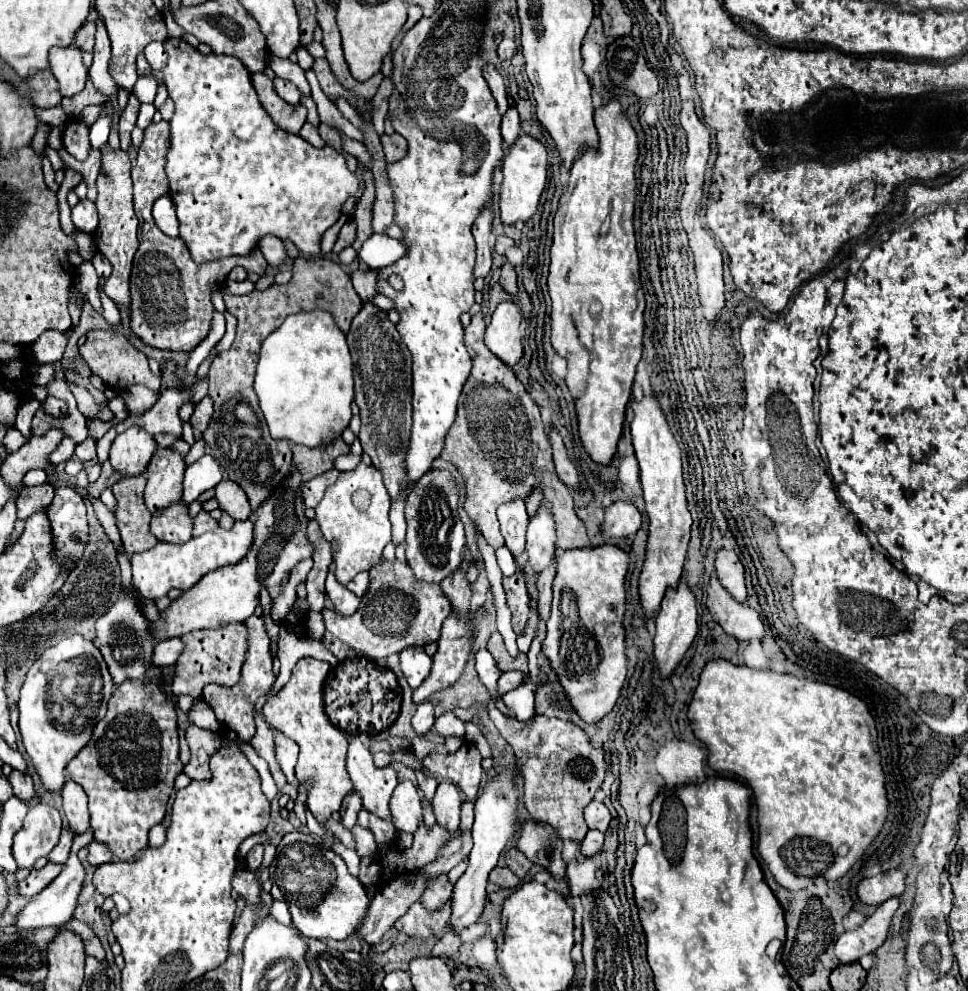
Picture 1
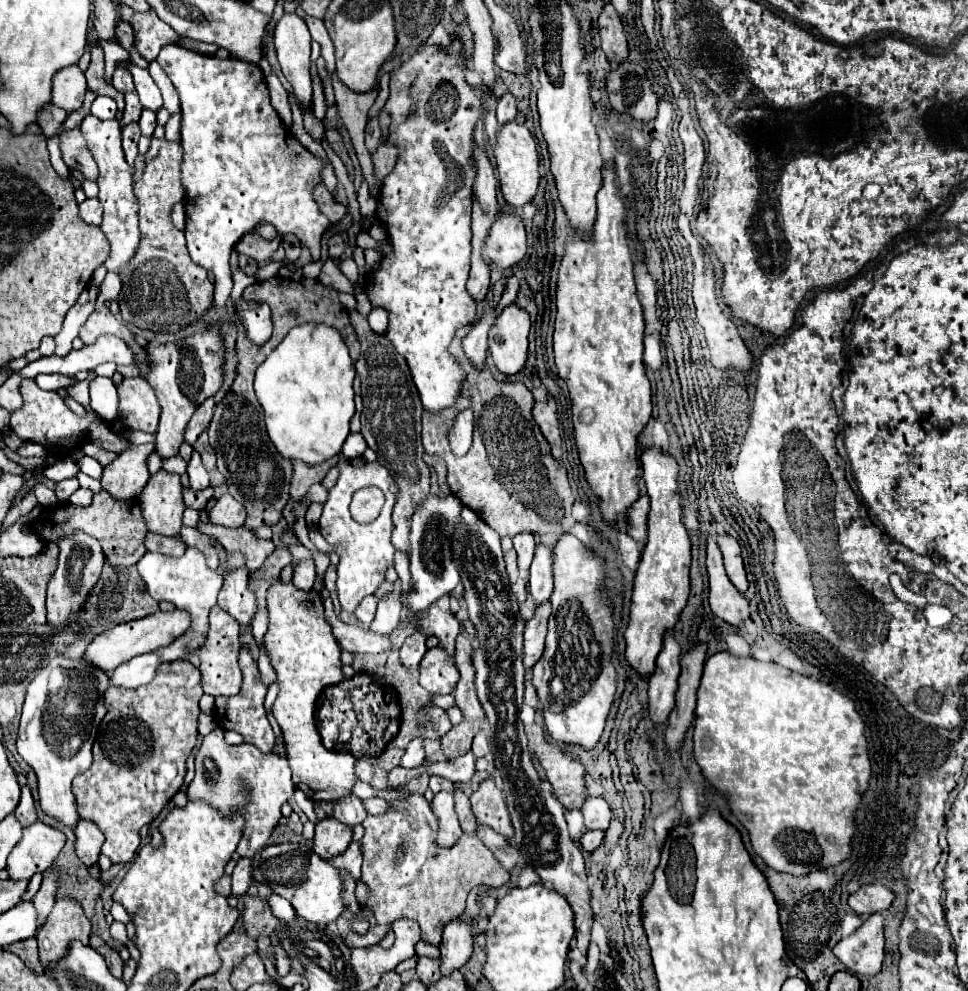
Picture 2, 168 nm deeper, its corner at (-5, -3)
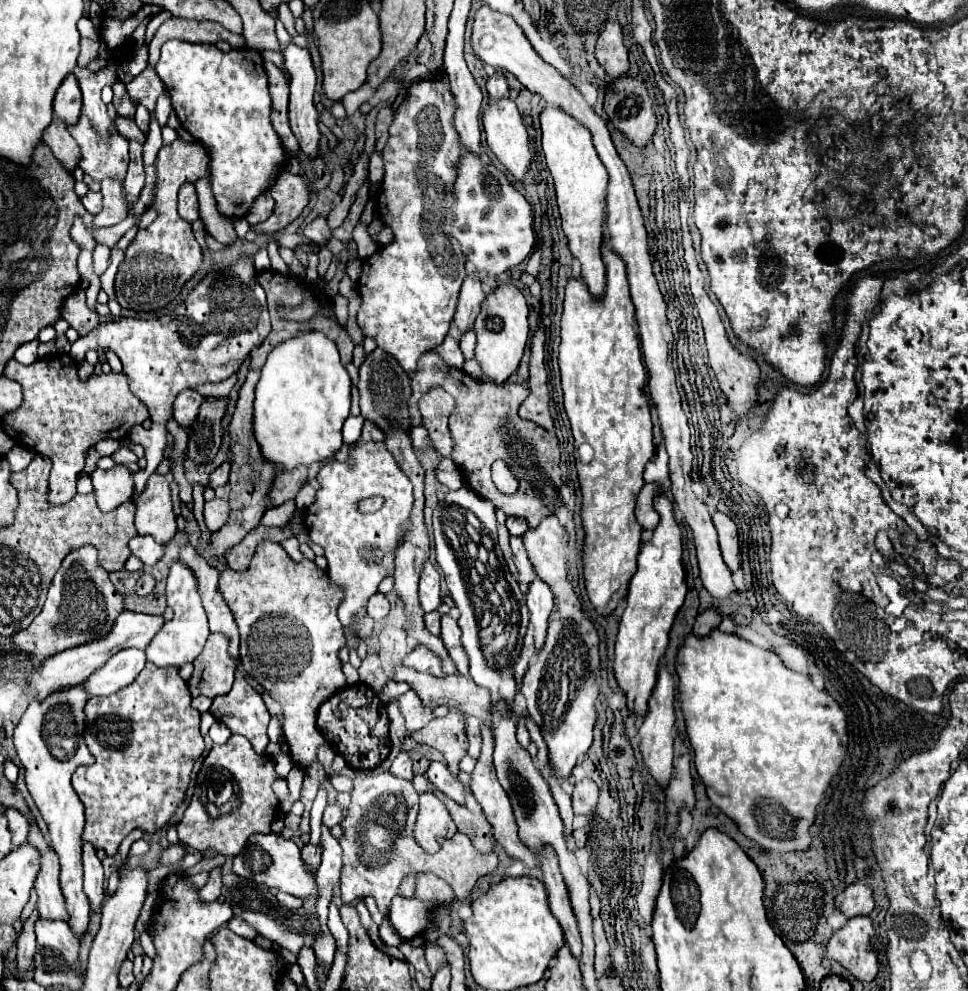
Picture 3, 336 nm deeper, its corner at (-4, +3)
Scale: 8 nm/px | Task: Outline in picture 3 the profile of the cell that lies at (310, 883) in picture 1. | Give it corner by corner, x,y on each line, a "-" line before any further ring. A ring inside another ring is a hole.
275,832
249,836
245,848
237,856
233,856
233,872
257,884
293,894
297,898
317,896
315,876
305,868
305,862
301,860
301,850
293,840
285,840
281,834
275,834

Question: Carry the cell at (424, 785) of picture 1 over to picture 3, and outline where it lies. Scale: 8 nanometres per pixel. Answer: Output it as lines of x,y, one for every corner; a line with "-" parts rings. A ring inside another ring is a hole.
431,762
429,770
427,770
427,778
449,798
453,798
457,804
465,804
467,798
467,790
465,786
449,772
449,768
445,766
445,762

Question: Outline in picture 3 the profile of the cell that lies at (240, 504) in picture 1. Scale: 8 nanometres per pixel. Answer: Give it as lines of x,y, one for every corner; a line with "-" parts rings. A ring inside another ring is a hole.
219,498
207,500
207,502
205,502
203,516
205,516
205,524
207,524
209,532
215,532
215,530
219,530
219,528
227,522
227,518
229,518
229,504
227,504
225,500
219,500

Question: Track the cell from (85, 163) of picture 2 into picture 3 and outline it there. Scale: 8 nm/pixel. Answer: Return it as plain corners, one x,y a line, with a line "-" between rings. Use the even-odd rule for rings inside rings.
81,114
77,126
71,126
69,132
81,146
83,160
79,168
83,168
85,174
89,174
93,180
125,178
129,166
129,140
117,134
115,126
113,126
113,134
109,134
109,144
101,142
101,138
93,134
93,124
85,114

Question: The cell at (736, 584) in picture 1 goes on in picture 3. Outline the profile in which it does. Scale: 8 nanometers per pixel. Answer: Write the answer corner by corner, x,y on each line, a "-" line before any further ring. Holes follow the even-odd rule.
715,512
713,514
713,524
719,532
719,544
721,544
721,552
723,552
723,560
729,566
731,572
737,572
741,562
739,562
739,540
737,540
737,526
733,524
733,520
723,514
723,512

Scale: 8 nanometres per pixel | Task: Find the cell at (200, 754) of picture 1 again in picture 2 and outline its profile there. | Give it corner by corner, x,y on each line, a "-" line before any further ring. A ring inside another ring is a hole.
214,728
208,736
204,736
204,740
196,752
196,776
188,786
188,796
192,800
202,798
226,814
232,808
244,812
246,826
244,826
244,834
242,834
242,840
240,840
236,852
240,856
252,858
256,852
260,852
268,844
268,838
272,836
276,824
282,818
280,808
294,794
294,790
296,788
294,788
292,772
290,772
286,758
278,758
272,752
264,754
262,750
254,748
252,744
230,746
224,740
224,730
-
242,784
248,784
252,788
252,794
248,800
244,800
244,796
240,794

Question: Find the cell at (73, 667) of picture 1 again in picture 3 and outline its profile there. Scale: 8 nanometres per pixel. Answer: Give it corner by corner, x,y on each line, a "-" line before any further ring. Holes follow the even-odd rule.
73,686
69,690
55,692
49,698
45,698
43,702
31,702
13,734
17,756
25,768
27,790
33,802
37,804
43,820
49,826
49,844
61,860
61,878
59,880
61,880
61,892
65,898
65,908
69,914
67,924
73,930
73,934
77,934
79,940
83,940
87,932
89,914
91,912
97,914
101,908
101,902
105,900
103,866
95,854
95,848
91,844
83,844
81,840
85,816
83,816
81,800
77,798
71,786
73,772
81,764
93,762
93,756
89,754
85,740
83,740
85,702
87,702
87,694
83,686
-
81,846
83,846
83,866
81,866
-
83,870
85,870
85,886
83,886
-
89,904
91,904
91,910
89,910

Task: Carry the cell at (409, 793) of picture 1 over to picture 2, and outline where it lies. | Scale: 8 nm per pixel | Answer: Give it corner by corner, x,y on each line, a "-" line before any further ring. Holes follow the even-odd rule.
368,798
368,800
364,800
364,806
370,814
386,814
390,810
388,802
380,800
380,798

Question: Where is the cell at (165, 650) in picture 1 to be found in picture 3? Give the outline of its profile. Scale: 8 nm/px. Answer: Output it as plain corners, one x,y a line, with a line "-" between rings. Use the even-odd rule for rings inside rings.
125,648
113,658
109,658
109,662
101,666
101,670
93,672
83,682
83,688
87,696
109,696
115,690
129,686
129,682
137,678
143,666
145,666
145,652
137,648

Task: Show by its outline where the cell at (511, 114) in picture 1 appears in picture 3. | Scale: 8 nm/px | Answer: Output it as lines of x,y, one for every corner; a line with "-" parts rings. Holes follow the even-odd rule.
495,72
487,78
487,92
491,98
505,98
509,96
509,88
507,88
507,80
501,72

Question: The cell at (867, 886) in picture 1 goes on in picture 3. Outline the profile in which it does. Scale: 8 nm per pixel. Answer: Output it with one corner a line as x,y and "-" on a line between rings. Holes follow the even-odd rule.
861,882
849,884
841,894
835,898
835,908
843,912
847,918
861,916
861,914
871,914
875,908
873,900
873,890

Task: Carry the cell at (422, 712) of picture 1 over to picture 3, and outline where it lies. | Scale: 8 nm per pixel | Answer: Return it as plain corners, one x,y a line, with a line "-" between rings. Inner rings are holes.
399,752
395,762
391,764
391,770
389,770
393,776
397,778
405,778
405,780
413,780
413,772
411,772
411,758
407,756
407,752

